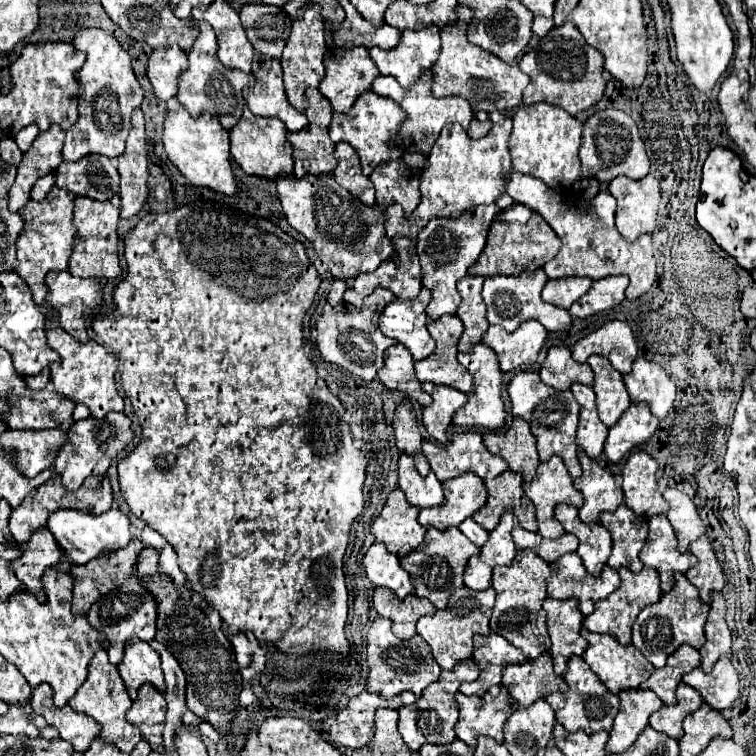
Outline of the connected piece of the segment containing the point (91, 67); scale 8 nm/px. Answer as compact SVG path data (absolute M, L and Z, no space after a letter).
M95 28L77 32L73 46L87 52L87 62L77 74L77 80L81 84L79 120L73 124L73 128L67 130L63 160L77 162L81 160L81 156L91 152L119 158L121 152L125 152L125 140L131 130L131 114L143 102L143 88L133 74L131 56L119 46L113 36Z

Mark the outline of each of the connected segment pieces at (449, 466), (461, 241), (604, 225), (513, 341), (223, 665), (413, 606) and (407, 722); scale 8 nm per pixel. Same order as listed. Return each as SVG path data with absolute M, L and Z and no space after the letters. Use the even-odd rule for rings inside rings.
M459 432L459 434L453 434L451 442L447 444L439 444L439 442L423 442L423 454L425 458L429 460L431 464L431 470L433 474L445 482L449 478L455 478L455 476L461 476L465 472L475 472L479 478L487 478L487 474L491 472L491 476L499 476L501 472L507 470L507 464L501 456L495 456L491 454L485 446L483 446L483 436L479 432Z
M485 204L479 208L473 208L473 212L465 212L461 218L433 218L419 234L417 242L417 256L421 260L423 270L423 286L431 290L433 300L427 306L427 316L431 320L437 320L445 314L455 314L461 302L461 296L457 292L457 282L467 274L467 268L477 262L477 256L485 248L485 238L489 232L491 222L501 210L495 204Z
M511 172L507 186L507 194L535 210L543 216L543 220L553 228L553 232L561 238L561 250L553 260L549 260L543 270L549 278L565 278L565 276L589 276L591 280L601 280L607 276L629 276L631 284L627 288L627 298L635 300L651 290L655 282L655 258L651 248L651 236L643 234L635 242L627 242L615 228L615 200L607 190L601 190L593 200L579 202L571 200L559 192L547 188L545 182L525 176L519 172Z
M525 322L511 334L503 328L489 326L481 342L485 342L485 346L489 346L497 354L501 370L511 372L537 362L545 336L547 330L541 324Z
M143 548L137 564L137 574L141 582L149 576L149 582L143 582L145 588L159 602L159 618L157 618L157 636L161 642L181 664L187 676L187 708L197 714L203 722L211 724L219 734L229 734L235 712L239 710L239 692L241 692L241 674L235 662L233 646L227 638L225 626L219 616L207 612L203 604L197 604L193 592L187 584L185 590L177 590L173 582L159 568L159 552L153 548Z
M375 588L373 606L379 616L393 620L393 634L403 640L415 636L415 624L421 616L437 612L429 600L419 596L407 596L405 600L399 600L389 588Z
M466 659L456 663L453 670L441 670L437 682L433 682L423 696L413 704L399 710L399 732L405 744L413 750L419 750L423 744L451 744L455 740L455 722L459 718L459 708L455 702L455 694L463 682L475 680L479 674L473 659Z

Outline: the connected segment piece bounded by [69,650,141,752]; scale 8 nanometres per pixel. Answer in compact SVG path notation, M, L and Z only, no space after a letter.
M103 650L95 652L93 660L89 662L89 676L81 684L81 688L75 692L75 696L69 700L69 706L75 712L87 714L95 722L99 722L101 724L101 738L105 742L115 744L121 752L131 752L135 748L135 744L141 740L141 734L137 732L137 728L133 728L133 724L129 724L125 720L127 710L131 708L131 698L123 686L123 680L119 676L117 668L107 660L107 652L103 652Z

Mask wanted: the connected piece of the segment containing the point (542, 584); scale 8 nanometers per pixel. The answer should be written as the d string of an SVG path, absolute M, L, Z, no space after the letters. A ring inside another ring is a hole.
M519 552L511 566L496 566L492 576L492 587L497 592L497 600L491 616L491 632L507 638L507 642L511 642L525 654L525 658L531 660L549 652L551 648L543 610L543 600L547 598L547 578L549 564L533 552Z

